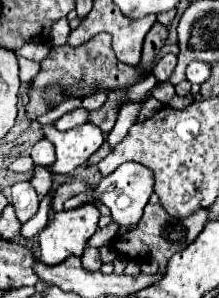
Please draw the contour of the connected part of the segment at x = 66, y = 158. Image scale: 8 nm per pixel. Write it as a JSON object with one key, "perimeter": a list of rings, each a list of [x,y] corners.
{"perimeter":[[[50,123],[44,125],[46,139],[56,147],[56,161],[52,163],[50,171],[54,175],[66,175],[86,163],[90,155],[102,145],[104,135],[94,123],[82,123],[70,131],[56,131]]]}

